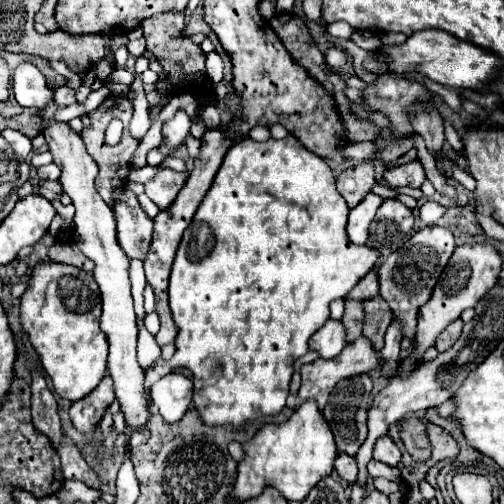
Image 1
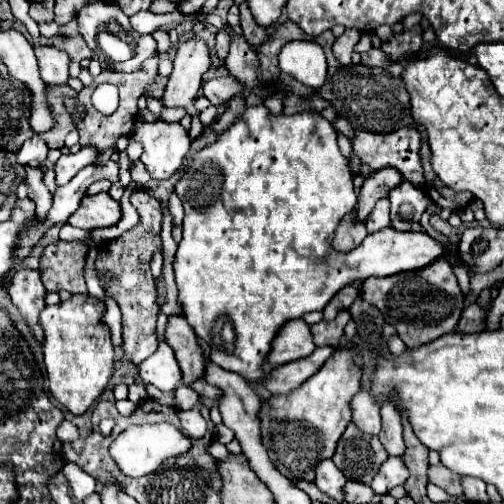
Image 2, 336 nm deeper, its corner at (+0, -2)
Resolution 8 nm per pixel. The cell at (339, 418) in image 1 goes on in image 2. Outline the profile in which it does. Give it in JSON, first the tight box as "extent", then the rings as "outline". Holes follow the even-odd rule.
{"extent":[334,422,388,484],"outline":[[[350,422],[338,442],[334,464],[350,480],[370,484],[372,478],[376,476],[376,470],[380,470],[386,458],[388,458],[388,452],[384,450],[378,436],[364,434]]]}

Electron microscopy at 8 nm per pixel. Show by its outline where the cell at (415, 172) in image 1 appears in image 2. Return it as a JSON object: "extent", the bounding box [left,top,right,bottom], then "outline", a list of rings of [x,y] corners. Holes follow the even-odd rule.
{"extent":[354,168,402,222],"outline":[[[382,168],[380,172],[374,172],[372,176],[368,176],[360,188],[360,196],[358,196],[358,206],[356,206],[356,214],[354,220],[356,222],[366,222],[368,214],[372,212],[374,204],[380,198],[386,198],[388,192],[398,186],[402,182],[400,172],[396,172],[394,168]]]}

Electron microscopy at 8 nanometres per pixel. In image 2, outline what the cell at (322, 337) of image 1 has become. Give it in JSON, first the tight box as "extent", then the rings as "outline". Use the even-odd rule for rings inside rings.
{"extent":[266,318,314,366],"outline":[[[298,318],[292,322],[286,322],[280,328],[280,334],[272,340],[272,350],[268,352],[266,362],[270,366],[282,366],[286,362],[304,358],[314,352],[314,342],[312,342],[312,332],[310,326]]]}

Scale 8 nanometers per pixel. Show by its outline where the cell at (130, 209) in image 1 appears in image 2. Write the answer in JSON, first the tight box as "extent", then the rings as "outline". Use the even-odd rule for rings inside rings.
{"extent":[68,192,120,230],"outline":[[[100,192],[94,196],[86,194],[80,202],[80,208],[68,218],[68,222],[82,230],[94,230],[114,226],[120,216],[120,204],[108,192]]]}

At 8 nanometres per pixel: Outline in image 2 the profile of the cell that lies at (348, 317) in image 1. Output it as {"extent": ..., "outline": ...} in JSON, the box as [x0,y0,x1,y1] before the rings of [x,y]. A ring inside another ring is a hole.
{"extent":[310,310,350,348],"outline":[[[342,310],[332,322],[318,322],[318,324],[312,324],[310,330],[312,330],[312,340],[316,346],[332,346],[332,348],[338,348],[340,346],[340,338],[344,336],[344,326],[346,322],[350,320],[350,312],[348,310]]]}

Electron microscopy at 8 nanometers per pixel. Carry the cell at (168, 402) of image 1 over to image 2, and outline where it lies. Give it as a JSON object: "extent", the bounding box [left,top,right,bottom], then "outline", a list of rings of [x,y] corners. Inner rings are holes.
{"extent":[140,342,182,392],"outline":[[[160,342],[158,350],[140,364],[140,376],[162,392],[176,390],[182,384],[182,372],[174,358],[174,350],[166,342]]]}

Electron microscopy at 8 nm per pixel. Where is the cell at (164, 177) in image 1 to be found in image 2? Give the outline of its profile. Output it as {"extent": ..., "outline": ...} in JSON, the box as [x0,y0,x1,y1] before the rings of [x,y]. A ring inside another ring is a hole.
{"extent":[132,122,190,180],"outline":[[[136,122],[132,138],[142,144],[144,152],[140,160],[156,180],[170,178],[190,148],[190,138],[180,122]]]}

